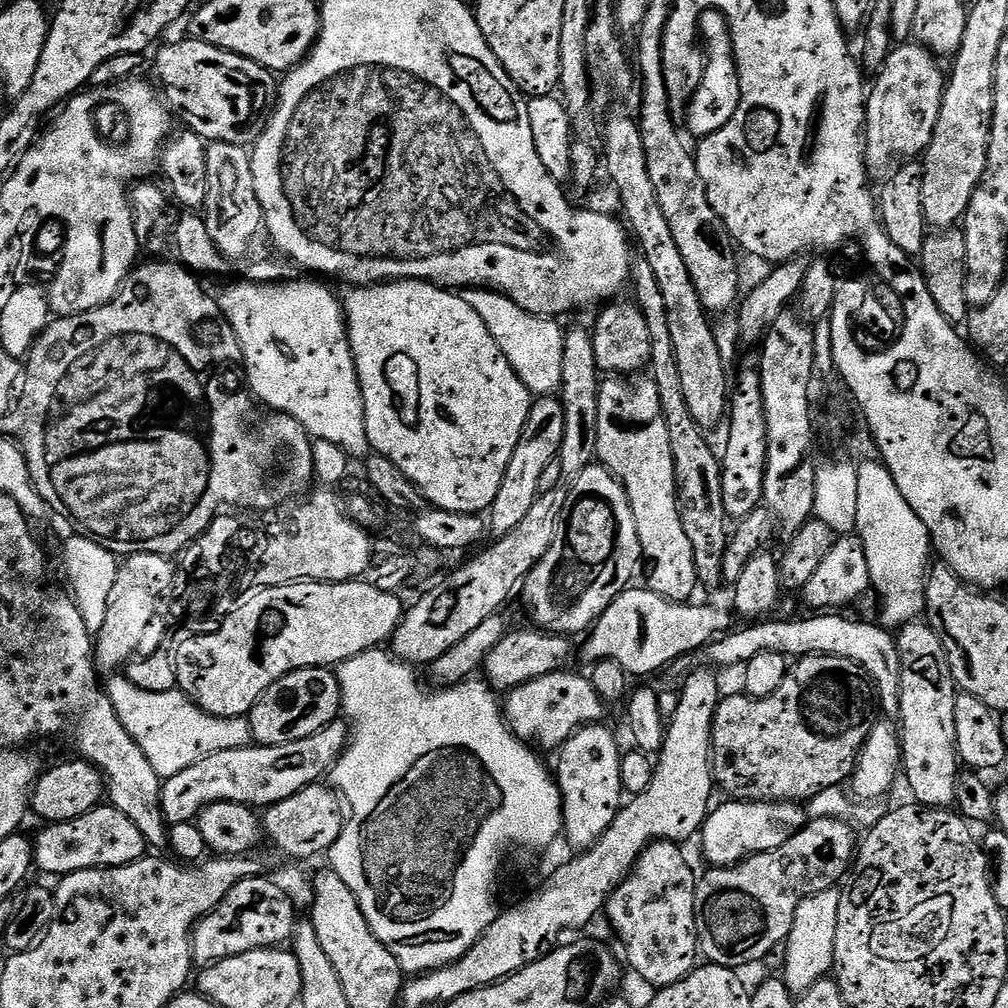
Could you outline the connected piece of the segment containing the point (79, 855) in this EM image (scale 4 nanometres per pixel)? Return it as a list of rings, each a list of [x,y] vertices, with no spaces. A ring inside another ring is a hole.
[[[97,806],[73,820],[60,824],[49,823],[34,836],[34,864],[44,872],[53,872],[63,878],[71,872],[87,868],[117,868],[145,859],[146,841],[142,830],[126,818],[117,808]],[[105,807],[105,808],[104,808]]]

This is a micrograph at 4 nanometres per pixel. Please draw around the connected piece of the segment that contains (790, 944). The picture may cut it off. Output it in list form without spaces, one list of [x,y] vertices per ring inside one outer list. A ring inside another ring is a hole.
[[[827,888],[824,892],[807,896],[798,906],[798,914],[794,914],[794,926],[783,949],[785,952],[784,973],[782,973],[784,983],[794,994],[810,990],[814,982],[825,979],[833,971],[836,963],[840,897],[841,893],[836,888]]]

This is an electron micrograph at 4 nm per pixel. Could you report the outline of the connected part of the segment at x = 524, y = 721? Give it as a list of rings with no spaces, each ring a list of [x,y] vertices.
[[[561,670],[542,678],[519,684],[507,693],[506,719],[513,732],[525,742],[537,740],[546,747],[563,746],[585,724],[595,724],[606,709],[605,701],[594,690],[587,675]]]

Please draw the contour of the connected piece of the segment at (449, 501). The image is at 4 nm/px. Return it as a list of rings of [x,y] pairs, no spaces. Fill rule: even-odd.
[[[398,280],[395,282],[385,282],[382,284],[373,284],[371,286],[360,286],[355,289],[356,292],[349,300],[346,300],[346,320],[350,325],[350,339],[352,342],[352,350],[356,358],[356,367],[360,369],[361,383],[364,385],[364,408],[366,410],[366,426],[368,427],[368,443],[379,455],[385,457],[391,464],[398,466],[402,470],[402,474],[407,476],[408,481],[420,491],[421,497],[425,501],[429,500],[433,509],[442,512],[466,512],[469,514],[484,514],[492,507],[492,503],[498,498],[498,492],[502,490],[504,479],[508,477],[508,467],[514,458],[517,448],[520,447],[526,436],[528,428],[528,417],[532,415],[534,407],[534,396],[528,393],[528,388],[525,381],[522,379],[519,372],[512,366],[512,361],[509,360],[507,352],[504,350],[504,345],[496,339],[496,334],[489,327],[488,321],[481,316],[476,307],[468,301],[463,295],[457,294],[455,291],[449,290],[447,287],[431,283],[426,280]]]

